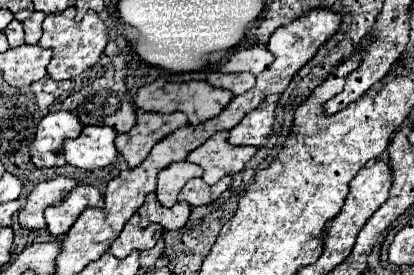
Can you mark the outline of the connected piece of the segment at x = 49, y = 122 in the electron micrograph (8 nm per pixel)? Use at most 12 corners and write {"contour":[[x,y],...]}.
{"contour":[[52,112],[38,124],[30,156],[38,168],[66,164],[62,144],[80,136],[72,112]]}

